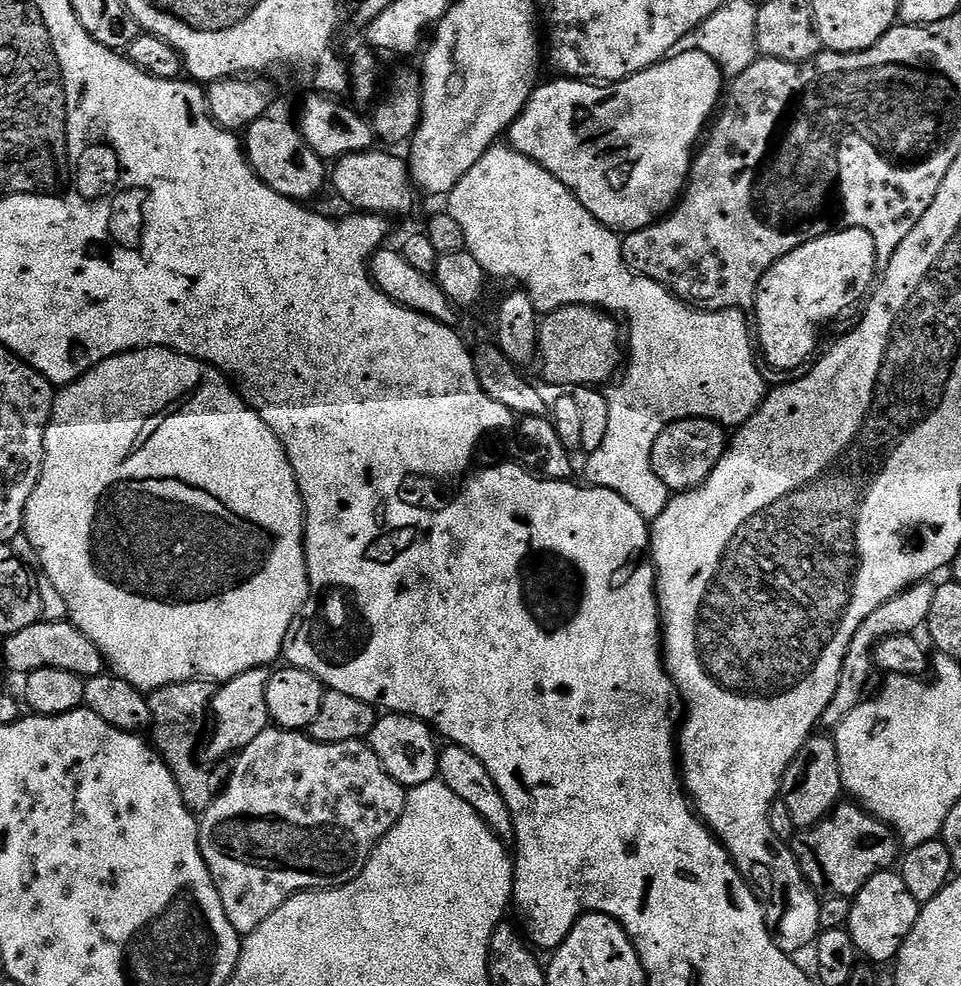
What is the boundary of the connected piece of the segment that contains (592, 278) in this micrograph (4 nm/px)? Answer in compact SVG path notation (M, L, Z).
M492 147L486 155L478 158L478 162L474 162L474 166L470 166L470 170L458 182L458 186L454 186L454 190L448 193L446 210L452 215L454 222L458 222L458 226L462 226L462 231L466 233L466 250L470 254L474 254L474 258L478 258L478 262L482 262L482 270L485 274L489 277L501 276L504 280L517 280L520 283L517 285L527 292L528 297L534 302L534 310L537 314L547 314L566 306L584 304L588 308L597 307L601 312L609 313L613 317L621 318L620 316L625 316L628 319L628 328L626 324L626 360L628 356L628 369L625 370L624 377L622 377L622 372L619 379L607 389L606 395L610 406L610 430L606 430L606 438L602 441L602 446L598 446L598 450L587 457L588 461L584 464L584 472L588 475L587 483L591 487L605 488L622 498L626 498L626 502L630 502L630 506L634 506L634 510L638 510L638 514L642 514L644 520L654 521L658 518L658 514L662 514L662 510L666 510L670 499L668 487L662 482L662 478L658 478L658 474L654 474L652 469L652 451L654 450L654 442L658 442L658 434L662 434L662 430L666 430L666 426L670 426L679 420L688 420L691 416L699 420L712 420L716 424L724 425L725 429L735 430L741 424L747 422L758 411L761 402L764 401L766 376L763 371L760 373L760 368L756 365L757 353L752 353L754 340L751 335L748 337L749 317L747 320L744 317L747 315L735 308L722 310L721 312L701 312L700 309L685 304L683 300L680 300L672 292L665 290L658 282L646 280L643 276L631 272L624 265L621 237L613 229L607 228L604 224L599 224L594 218L594 214L590 214L586 210L586 206L582 206L582 202L578 202L576 195L560 181L559 176L550 174L530 158L512 151L511 147L500 147Z

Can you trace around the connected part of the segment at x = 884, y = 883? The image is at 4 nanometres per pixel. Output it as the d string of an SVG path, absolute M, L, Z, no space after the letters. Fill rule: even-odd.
M885 870L874 874L858 890L856 895L851 897L852 905L850 906L850 918L846 925L850 938L854 938L854 946L865 961L873 965L880 964L891 965L895 961L896 955L902 950L910 930L914 930L914 922L918 922L921 901L910 894L906 882L902 882L899 871Z

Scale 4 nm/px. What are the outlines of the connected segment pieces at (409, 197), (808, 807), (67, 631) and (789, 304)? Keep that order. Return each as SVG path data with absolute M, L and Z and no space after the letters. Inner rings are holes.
M376 151L341 156L330 172L331 187L336 187L337 194L352 207L349 209L364 214L379 214L385 218L400 216L411 210L417 196L412 177L408 175L407 163L401 157L399 160L398 157L391 156L391 151Z
M814 734L798 750L794 762L780 779L780 796L790 809L790 818L794 818L797 830L813 828L819 820L824 819L837 804L841 803L844 783L838 762L838 750L831 735Z
M43 618L36 623L26 626L26 630L18 630L5 635L4 640L4 664L12 672L27 674L34 670L49 668L50 670L70 670L75 676L90 677L101 675L105 671L104 656L68 620L45 620Z
M857 228L840 229L820 239L811 240L786 257L780 259L762 276L754 306L754 324L758 326L756 338L761 355L765 356L768 368L778 372L791 372L799 368L816 348L818 328L840 315L845 308L854 305L873 287L878 269L877 252L874 250L874 238L866 230Z

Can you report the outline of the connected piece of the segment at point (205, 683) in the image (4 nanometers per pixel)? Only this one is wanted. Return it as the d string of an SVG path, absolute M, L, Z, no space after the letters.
M201 678L162 686L148 696L152 715L150 740L154 751L164 759L164 765L168 767L178 786L178 794L182 794L182 802L194 814L203 814L218 795L215 778L198 759L198 741L205 731L216 690L217 685L213 681Z

